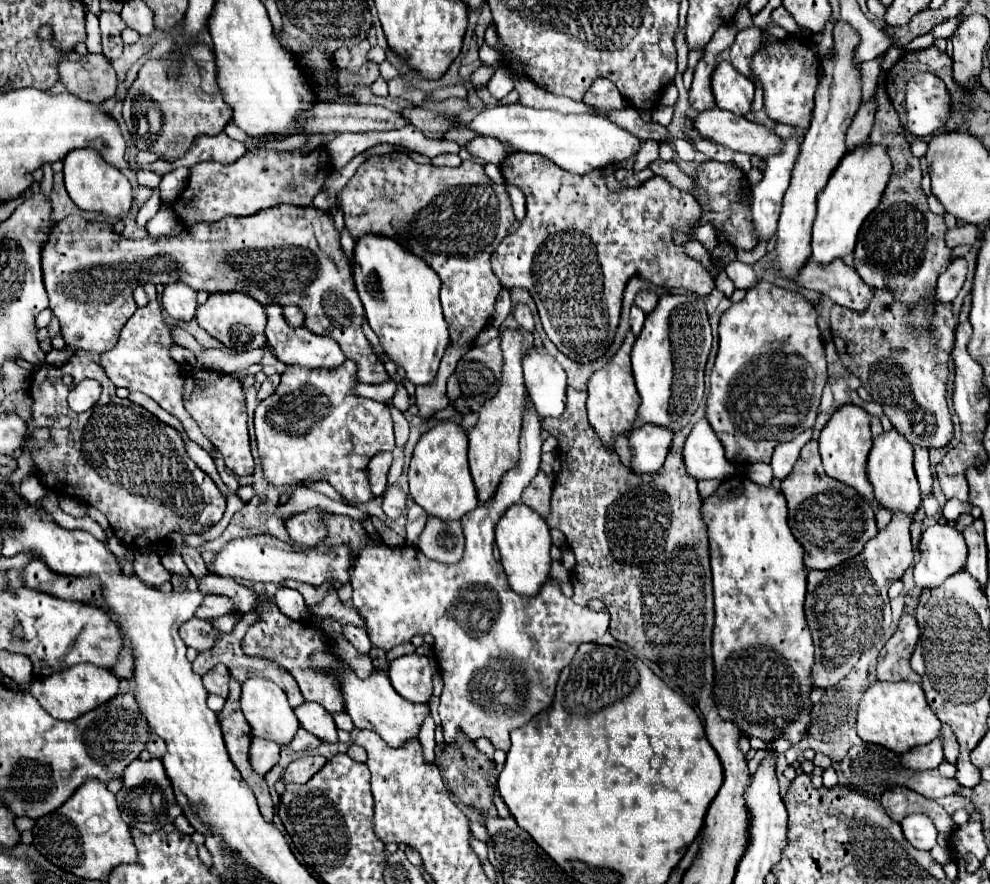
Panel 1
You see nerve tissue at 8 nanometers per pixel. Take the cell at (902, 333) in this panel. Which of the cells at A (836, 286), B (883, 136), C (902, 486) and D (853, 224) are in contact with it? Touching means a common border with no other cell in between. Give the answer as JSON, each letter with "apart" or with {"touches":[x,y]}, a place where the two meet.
{"A":{"touches":[854,310]},"B":{"touches":[900,300]},"C":{"touches":[903,437]},"D":"apart"}

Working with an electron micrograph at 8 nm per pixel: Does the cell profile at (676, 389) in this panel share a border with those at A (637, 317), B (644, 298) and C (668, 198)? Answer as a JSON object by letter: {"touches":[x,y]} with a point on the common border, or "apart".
{"A":{"touches":[642,326]},"B":{"touches":[655,306]},"C":{"touches":[696,294]}}

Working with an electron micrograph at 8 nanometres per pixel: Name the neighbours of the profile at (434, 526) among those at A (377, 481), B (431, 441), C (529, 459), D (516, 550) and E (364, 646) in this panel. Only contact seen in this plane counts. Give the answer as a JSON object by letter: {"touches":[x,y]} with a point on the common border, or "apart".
{"A":"apart","B":{"touches":[443,519]},"C":{"touches":[444,562]},"D":"apart","E":"apart"}

